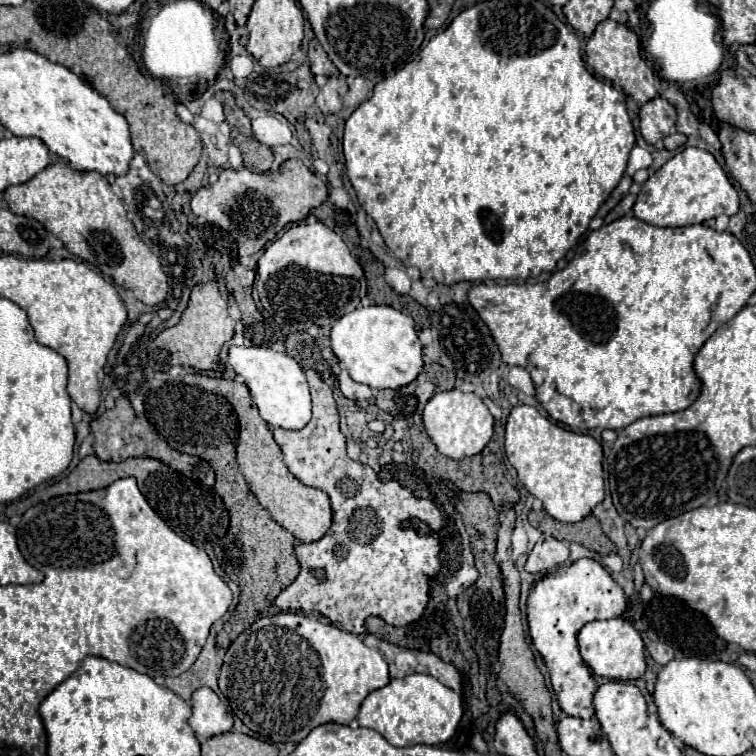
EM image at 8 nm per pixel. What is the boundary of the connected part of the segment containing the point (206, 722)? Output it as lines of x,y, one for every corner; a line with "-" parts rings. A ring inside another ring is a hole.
200,687
192,695
192,717
188,719
190,727
200,741
232,731
234,719
228,715
226,705
210,687

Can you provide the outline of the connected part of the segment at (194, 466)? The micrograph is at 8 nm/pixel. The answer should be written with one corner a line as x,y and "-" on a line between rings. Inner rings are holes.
120,397
116,401
116,407
108,409
102,417
94,419
90,423
90,427
92,427
92,435
94,435
94,443
96,443
94,451
102,461
120,463
120,461
132,459
132,457
154,457
154,459
170,465
172,469
180,471
188,479
200,481
206,487
214,487
214,471
212,471
212,467
200,457
192,457
192,455
184,455
184,453
174,451
166,441
156,437
154,431
152,431
152,425
146,421
144,415
138,415
132,409
132,405
130,405
130,401
126,397

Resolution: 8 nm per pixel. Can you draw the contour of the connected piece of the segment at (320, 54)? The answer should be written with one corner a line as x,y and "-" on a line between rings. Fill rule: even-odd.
314,37
310,41
310,47
308,47
308,59
310,59
310,65
312,65
312,73
314,75
332,75
336,71
336,67
332,65
332,61
328,59
328,55
324,53
322,45
318,43
318,39

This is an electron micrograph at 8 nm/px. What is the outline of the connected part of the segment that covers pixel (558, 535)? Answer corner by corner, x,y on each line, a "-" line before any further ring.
542,511
542,513
534,515
532,525
538,527
544,535
552,535
554,539
560,539
560,541
576,541
576,543
600,553
602,557
616,551
614,543
604,535
604,531
594,515
588,515
584,521
578,521
578,523
560,523

